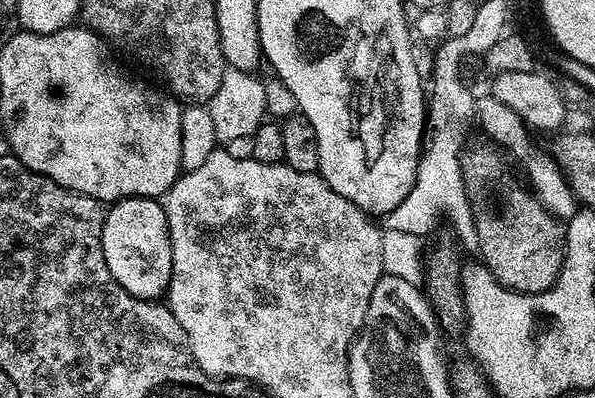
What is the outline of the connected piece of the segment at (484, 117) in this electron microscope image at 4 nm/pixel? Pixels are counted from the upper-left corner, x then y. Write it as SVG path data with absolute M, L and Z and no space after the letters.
M492 96L485 97L477 99L476 122L482 125L482 130L488 137L495 138L495 140L490 140L497 143L511 159L513 159L512 157L522 158L522 166L526 169L527 176L530 177L529 189L533 190L534 195L542 201L544 208L548 208L548 212L552 212L554 217L559 220L569 220L576 213L576 199L574 193L570 191L569 184L566 183L566 175L561 167L547 151L545 154L540 147L534 146L526 121L516 112L512 112L512 108L508 108L508 104L500 104L500 100L496 100Z

